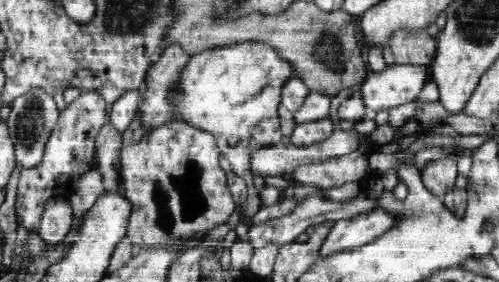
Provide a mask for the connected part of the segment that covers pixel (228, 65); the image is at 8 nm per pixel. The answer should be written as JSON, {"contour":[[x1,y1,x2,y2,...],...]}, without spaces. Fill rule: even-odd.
{"contour":[[243,43,197,53,190,56,180,77,168,91,168,104,176,112,176,120,184,121,195,128,207,131,216,138,221,154,232,165,233,172,242,180,250,181,250,159,252,153,268,146,281,145,282,131,279,129,278,105,281,102,282,85,296,75,292,64,284,60,270,45]]}

